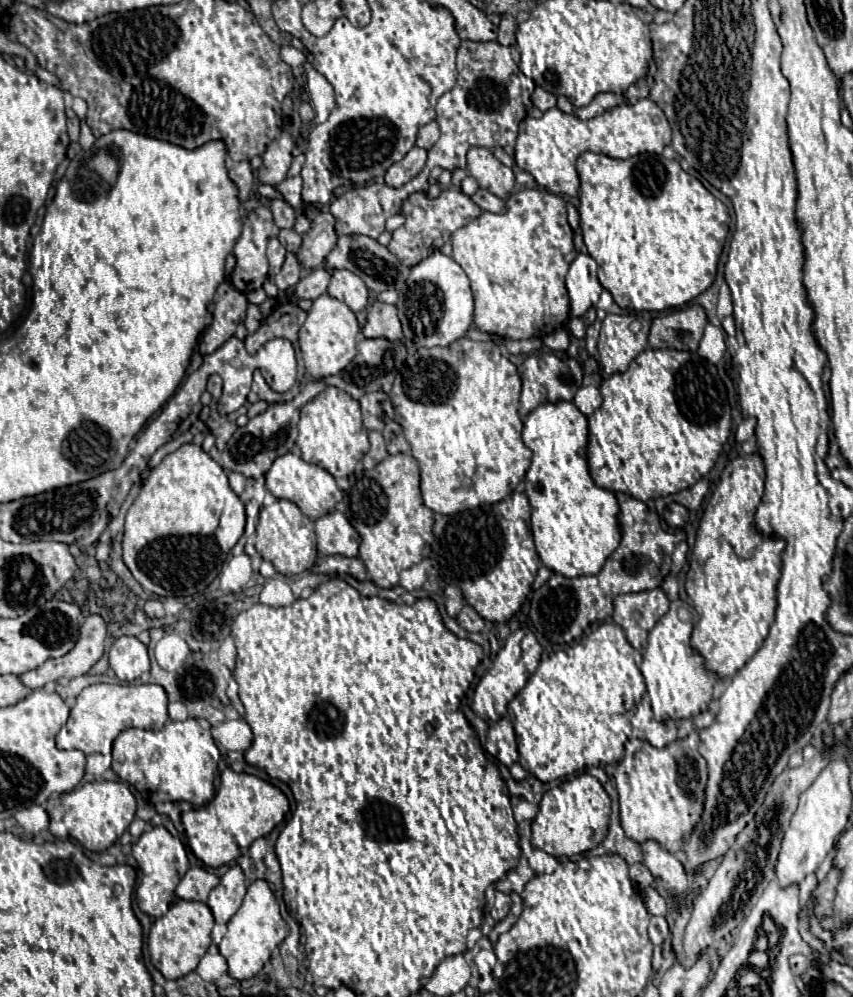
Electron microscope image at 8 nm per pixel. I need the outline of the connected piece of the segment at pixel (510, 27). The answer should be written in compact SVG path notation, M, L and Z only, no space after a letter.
M503 15L501 23L499 23L499 37L497 43L509 47L515 45L515 29L517 29L517 21L513 15Z

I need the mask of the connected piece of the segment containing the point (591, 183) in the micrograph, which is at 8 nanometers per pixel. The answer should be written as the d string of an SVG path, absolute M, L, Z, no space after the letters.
M581 153L577 173L581 179L579 217L583 241L599 265L599 283L613 295L621 309L663 311L682 307L713 283L717 261L729 233L727 207L701 181L685 173L675 159L667 159L665 163L661 155L643 153L621 161L597 153Z

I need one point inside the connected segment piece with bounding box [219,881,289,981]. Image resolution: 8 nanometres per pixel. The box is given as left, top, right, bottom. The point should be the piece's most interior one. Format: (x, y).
(257, 928)

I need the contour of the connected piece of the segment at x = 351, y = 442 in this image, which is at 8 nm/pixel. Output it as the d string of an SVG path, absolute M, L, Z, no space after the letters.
M327 387L301 409L297 445L307 463L319 465L333 477L347 477L353 473L357 461L367 453L369 439L361 421L359 403L341 389Z

